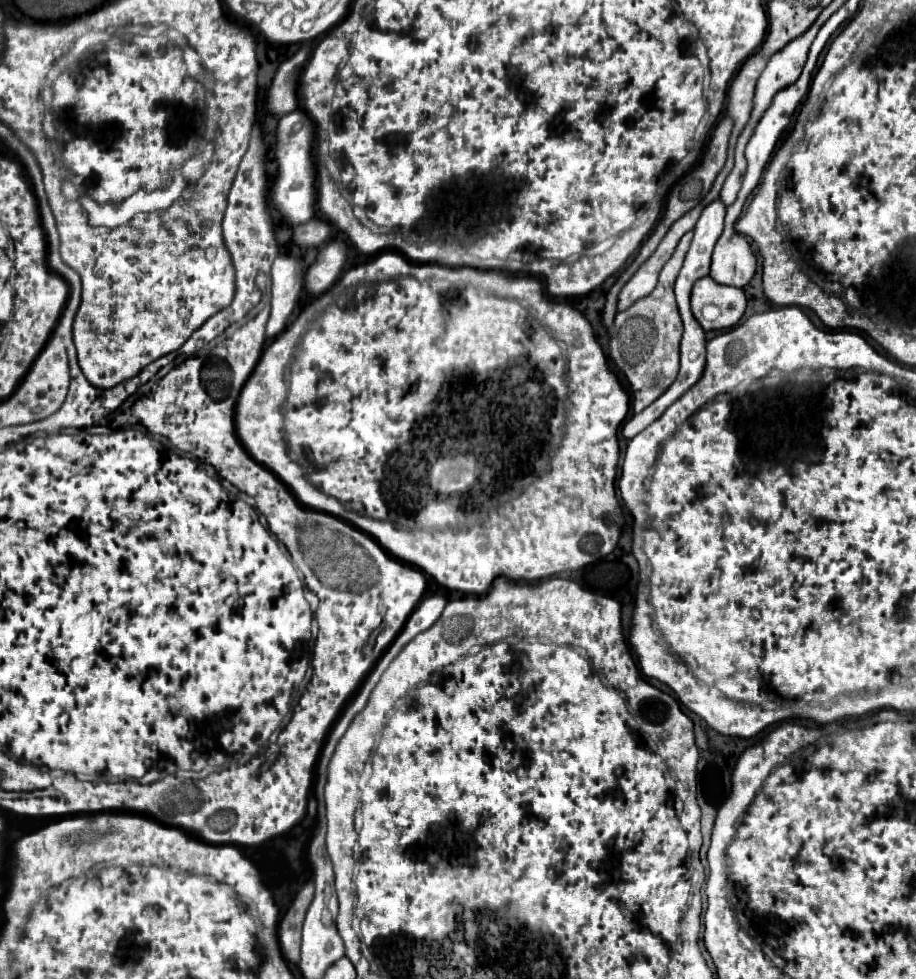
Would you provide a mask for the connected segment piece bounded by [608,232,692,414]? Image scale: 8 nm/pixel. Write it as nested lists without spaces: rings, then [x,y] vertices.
[[[686,232],[682,236],[680,244],[676,246],[676,252],[672,254],[672,258],[664,264],[654,292],[650,296],[638,300],[638,304],[634,304],[630,310],[616,314],[614,328],[610,332],[608,358],[618,368],[622,378],[628,382],[628,392],[632,398],[634,414],[642,412],[656,398],[660,398],[662,392],[666,392],[666,388],[674,382],[674,376],[678,374],[678,368],[680,368],[678,344],[682,338],[682,320],[680,320],[678,308],[674,304],[674,282],[682,268],[682,262],[690,248],[690,242],[692,242],[692,232]]]

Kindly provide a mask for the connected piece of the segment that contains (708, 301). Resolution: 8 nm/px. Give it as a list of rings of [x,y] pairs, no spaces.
[[[708,276],[692,288],[692,314],[706,332],[736,326],[744,310],[746,296],[740,288],[718,286]]]

